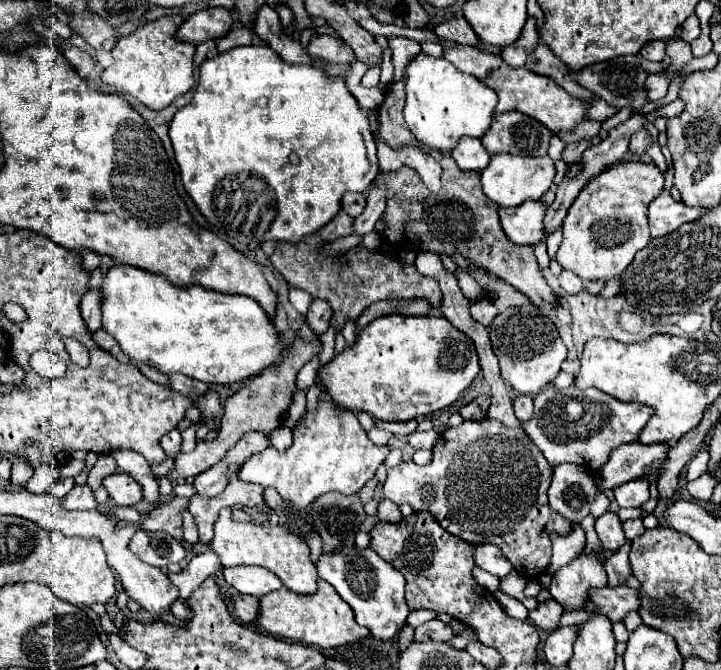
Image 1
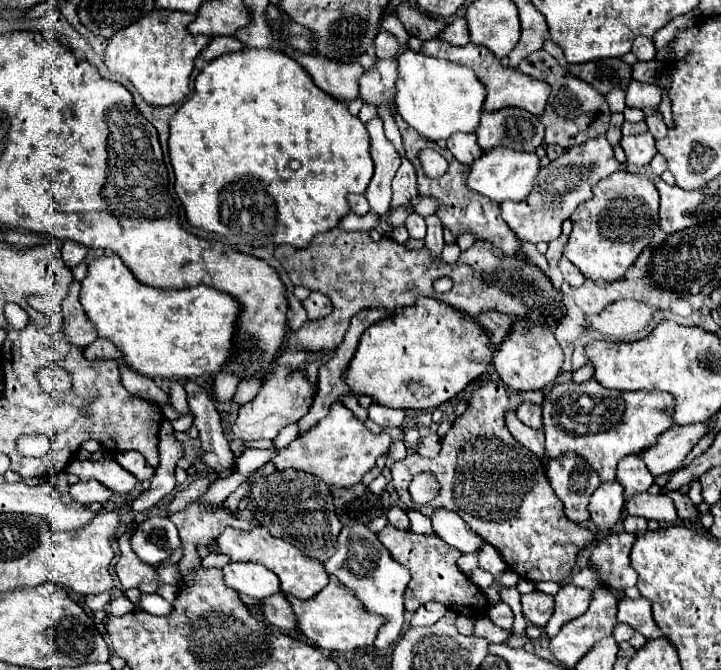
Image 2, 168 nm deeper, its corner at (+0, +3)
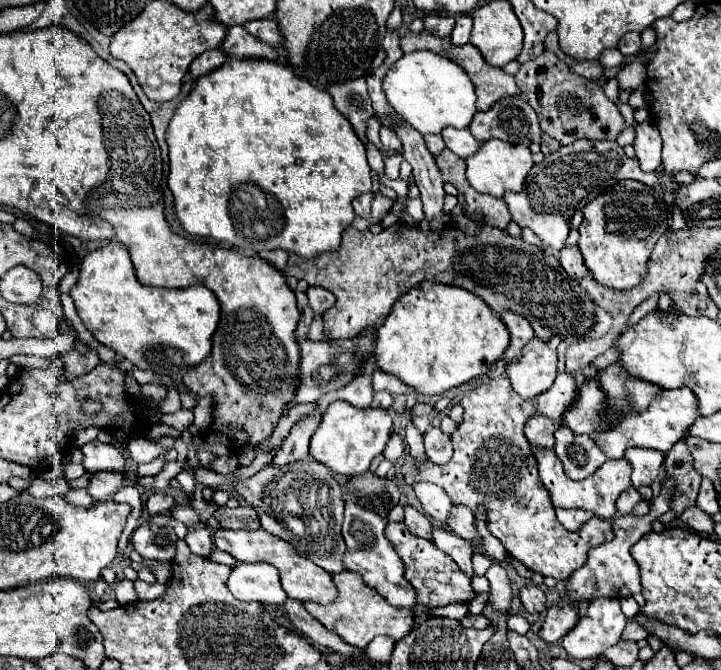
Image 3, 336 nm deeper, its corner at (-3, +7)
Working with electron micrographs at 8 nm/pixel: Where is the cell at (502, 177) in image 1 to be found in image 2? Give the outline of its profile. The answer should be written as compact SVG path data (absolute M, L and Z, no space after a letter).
M497 146L497 148L487 150L479 160L471 164L471 174L469 174L467 184L475 192L491 198L493 202L505 202L505 200L521 202L535 188L535 178L539 170L541 170L539 156L535 152L517 152L517 150Z

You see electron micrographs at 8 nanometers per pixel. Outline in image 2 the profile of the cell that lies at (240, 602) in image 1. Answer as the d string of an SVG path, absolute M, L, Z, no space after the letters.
M273 594L271 598L261 600L263 616L269 620L269 624L283 628L283 630L295 630L295 614L291 610L291 604L285 600L285 596Z

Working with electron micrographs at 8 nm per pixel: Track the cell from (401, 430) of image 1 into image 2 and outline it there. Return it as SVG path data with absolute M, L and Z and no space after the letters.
M371 404L367 408L367 412L369 412L369 418L383 428L393 428L393 426L401 428L403 420L405 420L403 410L393 410L393 408L387 408L387 406L381 406L381 404Z

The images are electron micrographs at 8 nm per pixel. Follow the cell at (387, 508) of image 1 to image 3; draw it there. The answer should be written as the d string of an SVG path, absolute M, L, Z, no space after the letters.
M406 506L406 518L404 518L404 524L410 528L412 534L416 534L416 536L420 536L420 538L426 538L426 540L432 540L430 534L432 534L434 526L432 526L430 518L424 516L424 514L420 514L416 508Z

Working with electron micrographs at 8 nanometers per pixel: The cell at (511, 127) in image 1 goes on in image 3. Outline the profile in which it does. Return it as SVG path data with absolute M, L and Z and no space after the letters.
M522 96L500 98L490 110L476 112L468 128L480 142L498 138L510 144L524 146L540 142L542 134L536 112Z

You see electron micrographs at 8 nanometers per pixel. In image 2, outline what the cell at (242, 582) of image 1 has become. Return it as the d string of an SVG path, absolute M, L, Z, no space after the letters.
M229 562L223 568L223 574L225 574L225 584L229 588L257 600L279 592L279 578L275 578L275 574L265 566L253 562L239 562L239 564Z

